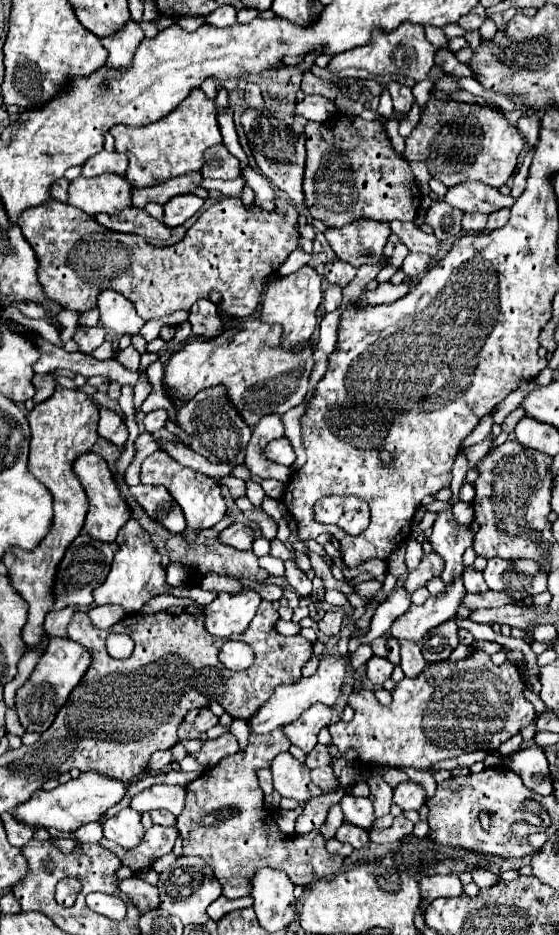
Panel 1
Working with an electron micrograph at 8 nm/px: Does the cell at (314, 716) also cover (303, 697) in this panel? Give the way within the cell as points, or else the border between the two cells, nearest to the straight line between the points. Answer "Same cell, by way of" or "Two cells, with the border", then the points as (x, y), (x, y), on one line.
Two cells, with the border (283, 727), (299, 719), (299, 717), (305, 711), (307, 711), (309, 707), (315, 705), (315, 703), (324, 703), (325, 705), (332, 707)

